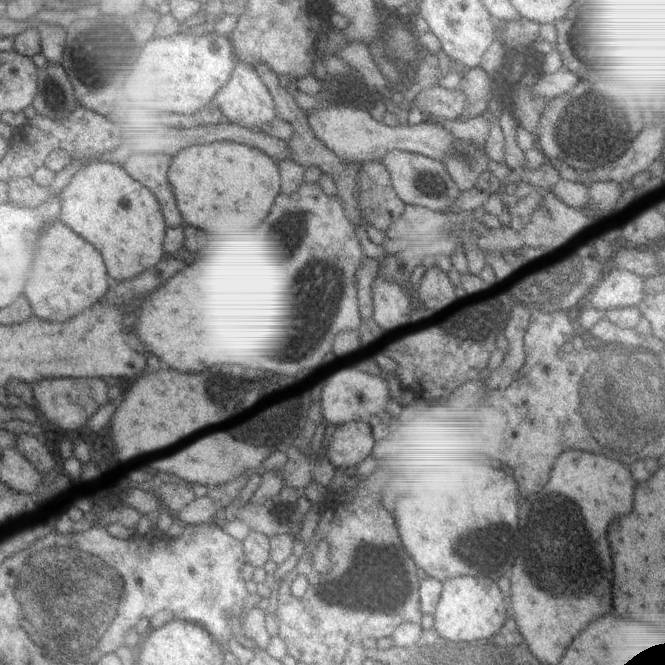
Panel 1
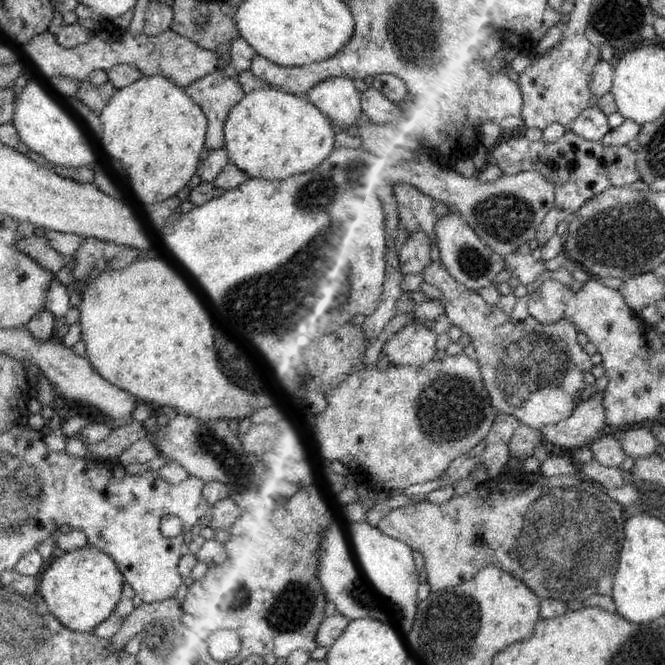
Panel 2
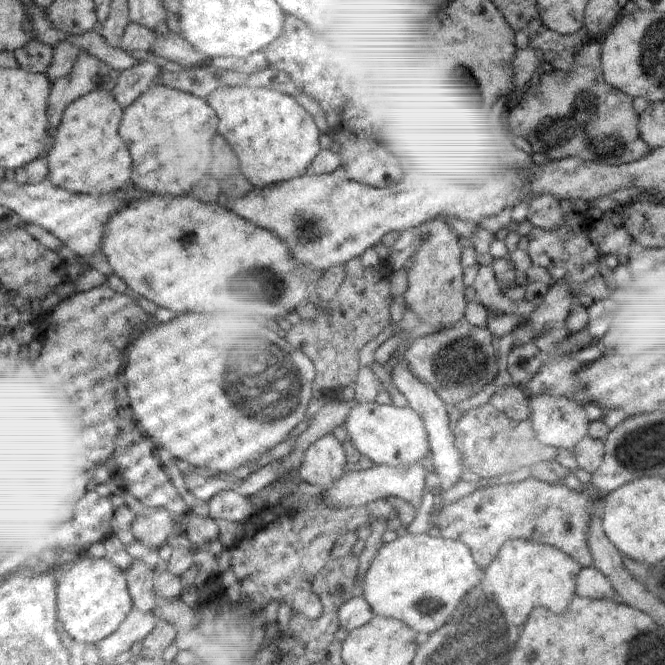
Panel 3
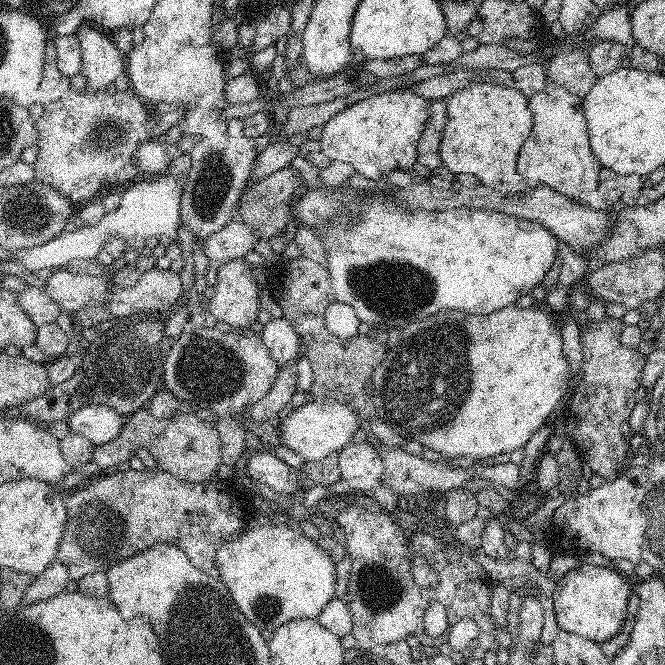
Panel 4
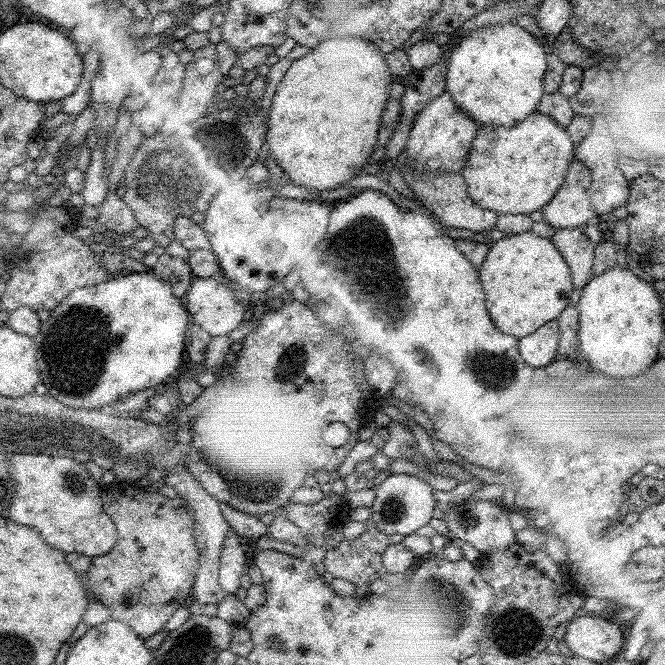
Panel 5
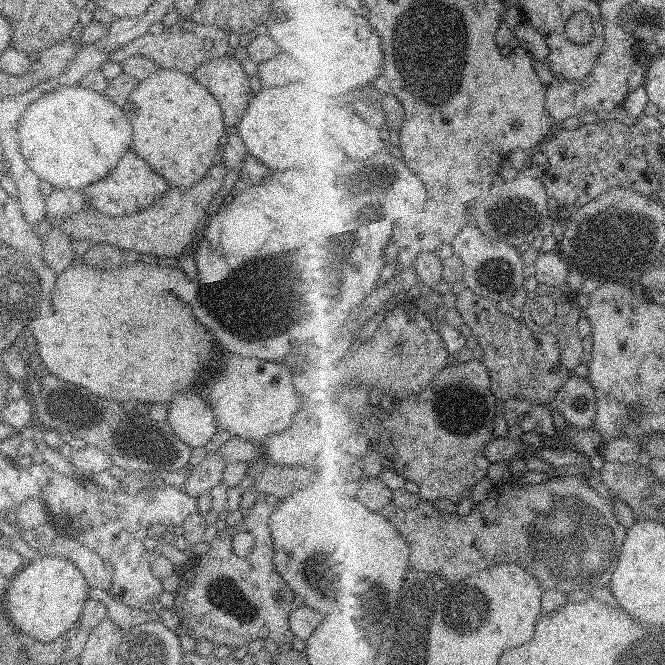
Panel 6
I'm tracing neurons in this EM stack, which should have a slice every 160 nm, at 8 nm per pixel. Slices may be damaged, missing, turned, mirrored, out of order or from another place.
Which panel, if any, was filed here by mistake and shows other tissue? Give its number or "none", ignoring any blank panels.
none

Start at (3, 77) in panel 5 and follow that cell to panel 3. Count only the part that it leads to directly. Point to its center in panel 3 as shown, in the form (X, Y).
(93, 597)

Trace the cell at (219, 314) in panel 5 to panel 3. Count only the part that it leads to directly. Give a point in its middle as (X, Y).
(324, 461)

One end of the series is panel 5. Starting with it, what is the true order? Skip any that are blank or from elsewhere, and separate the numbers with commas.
5, 6, 2, 1, 4, 3

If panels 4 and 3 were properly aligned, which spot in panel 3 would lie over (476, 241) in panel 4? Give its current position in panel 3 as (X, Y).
(201, 239)

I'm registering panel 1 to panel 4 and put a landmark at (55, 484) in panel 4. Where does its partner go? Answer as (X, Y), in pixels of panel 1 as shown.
(646, 351)

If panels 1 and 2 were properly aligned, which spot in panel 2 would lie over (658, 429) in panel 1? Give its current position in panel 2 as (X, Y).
(588, 573)

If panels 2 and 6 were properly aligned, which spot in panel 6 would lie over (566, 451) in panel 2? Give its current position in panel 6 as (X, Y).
(568, 448)

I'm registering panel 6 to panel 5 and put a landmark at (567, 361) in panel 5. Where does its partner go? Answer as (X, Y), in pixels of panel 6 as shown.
(378, 113)

